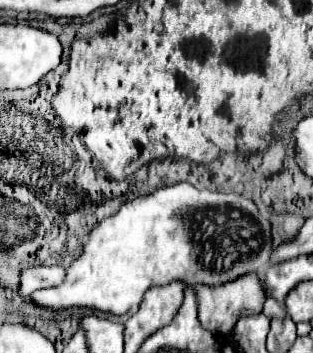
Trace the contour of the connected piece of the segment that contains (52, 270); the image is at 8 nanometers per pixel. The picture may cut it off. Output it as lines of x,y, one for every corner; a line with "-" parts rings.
25,267
19,275
19,297
27,297
31,291
59,285
63,281
63,267

